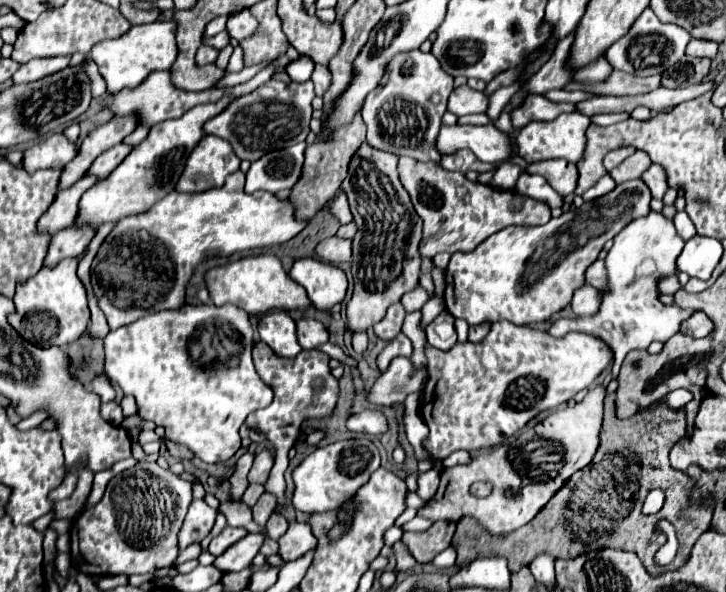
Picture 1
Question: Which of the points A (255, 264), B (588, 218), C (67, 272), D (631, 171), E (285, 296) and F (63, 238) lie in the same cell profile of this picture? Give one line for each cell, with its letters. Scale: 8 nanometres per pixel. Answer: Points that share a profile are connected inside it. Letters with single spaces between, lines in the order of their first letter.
A E
B
C
D
F

